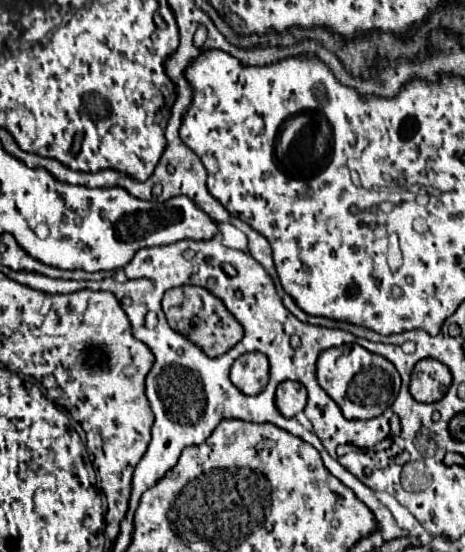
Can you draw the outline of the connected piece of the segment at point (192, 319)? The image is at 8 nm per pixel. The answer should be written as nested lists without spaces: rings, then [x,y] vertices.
[[[200,286],[170,288],[162,298],[162,308],[164,308],[164,314],[168,318],[170,328],[184,334],[186,338],[190,338],[210,358],[222,356],[232,346],[236,346],[244,336],[240,322],[226,310],[224,302],[220,298],[216,298],[214,294],[210,294],[206,288],[200,288]]]

